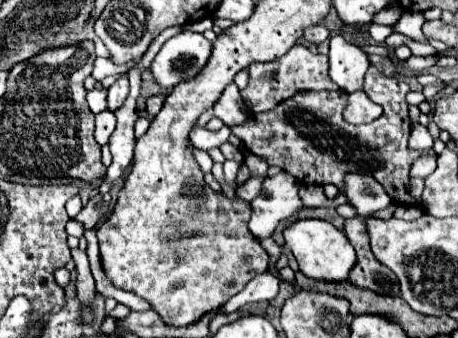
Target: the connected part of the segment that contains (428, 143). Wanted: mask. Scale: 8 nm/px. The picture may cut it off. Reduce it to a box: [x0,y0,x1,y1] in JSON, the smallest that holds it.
[409,124,433,152]

